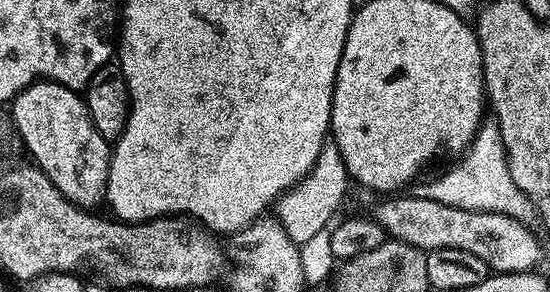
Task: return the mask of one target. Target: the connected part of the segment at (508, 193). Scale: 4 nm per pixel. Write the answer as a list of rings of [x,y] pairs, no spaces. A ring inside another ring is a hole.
[[[489,115],[482,120],[476,137],[457,162],[459,163],[447,173],[417,187],[417,194],[427,200],[435,200],[439,204],[449,205],[452,208],[503,213],[505,216],[524,223],[530,222],[531,217],[534,218],[533,203],[515,185],[514,178],[511,177],[506,147],[499,133],[496,116]]]

